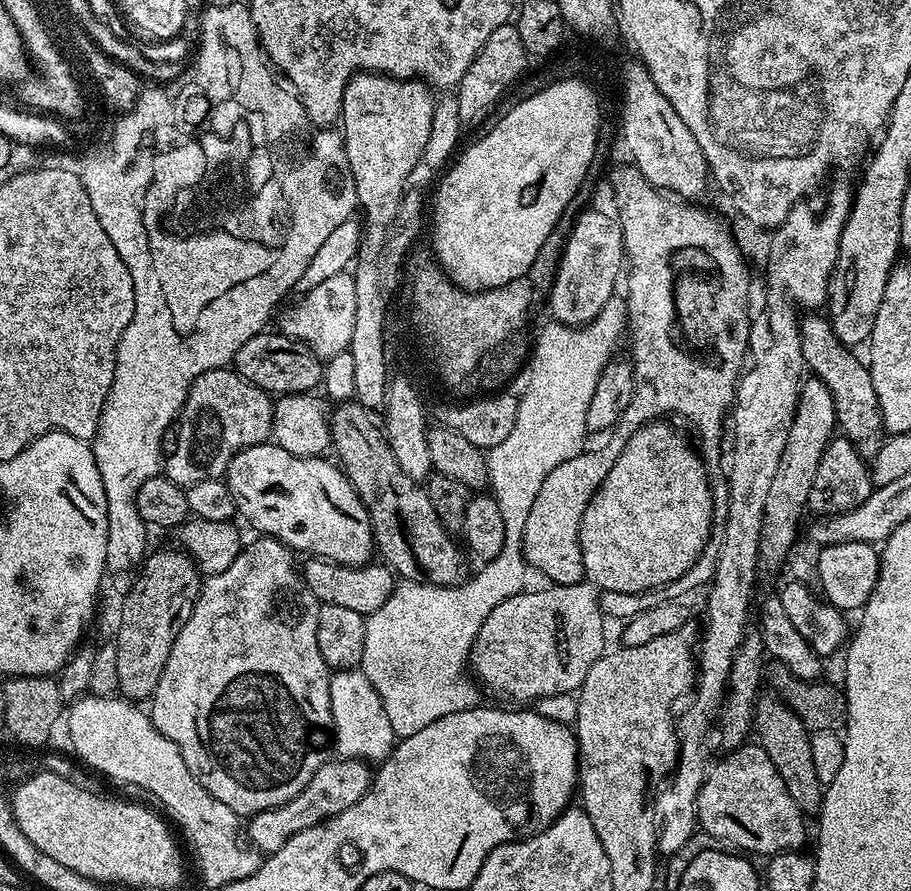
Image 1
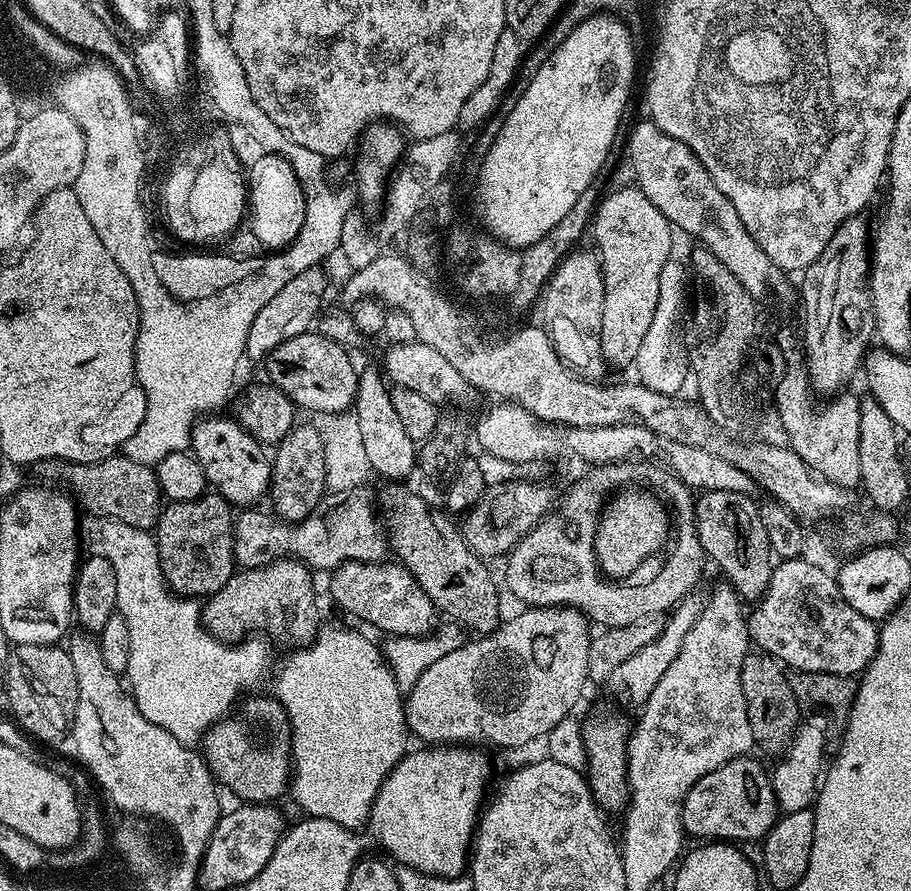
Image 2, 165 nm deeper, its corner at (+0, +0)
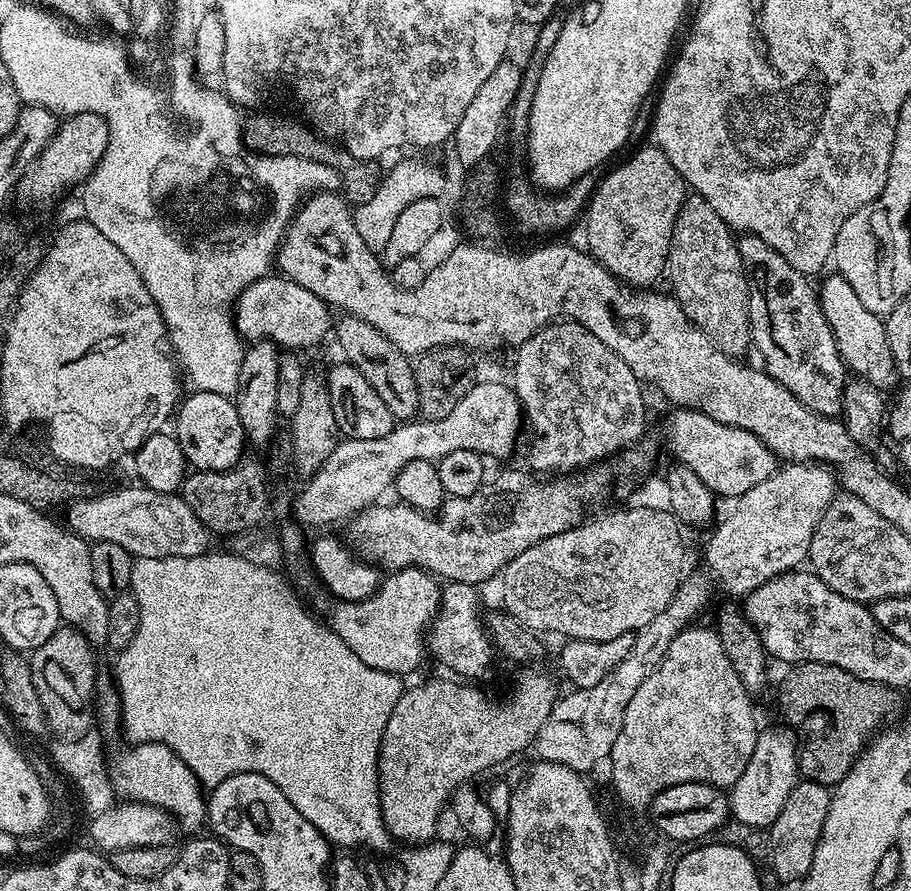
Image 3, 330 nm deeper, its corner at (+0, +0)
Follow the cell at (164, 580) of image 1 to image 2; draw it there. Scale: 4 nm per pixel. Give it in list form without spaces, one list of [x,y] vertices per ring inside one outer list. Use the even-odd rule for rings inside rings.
[[[212,490],[190,502],[173,500],[163,505],[154,535],[158,558],[169,589],[177,596],[207,598],[222,590],[234,574],[234,508],[228,499]]]

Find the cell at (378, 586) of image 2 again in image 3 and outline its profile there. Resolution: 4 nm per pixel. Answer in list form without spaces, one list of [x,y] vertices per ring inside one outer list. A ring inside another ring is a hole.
[[[448,582],[440,589],[440,609],[428,627],[426,648],[440,664],[468,682],[482,682],[492,676],[494,647],[488,636],[485,617],[480,616],[480,596],[475,587],[462,582]]]

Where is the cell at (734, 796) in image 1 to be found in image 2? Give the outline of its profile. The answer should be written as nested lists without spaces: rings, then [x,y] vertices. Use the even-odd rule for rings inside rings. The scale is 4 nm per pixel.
[[[751,755],[734,758],[730,762],[726,762],[726,766],[718,766],[718,770],[710,770],[710,774],[698,778],[698,782],[694,782],[694,786],[690,786],[690,794],[686,794],[684,805],[682,806],[682,826],[689,837],[704,836],[700,838],[711,838],[716,842],[743,842],[745,840],[755,840],[760,842],[767,836],[770,829],[776,825],[778,819],[778,805],[776,802],[776,795],[772,789],[772,781],[766,768],[764,772],[763,766],[760,765],[758,761],[752,759],[753,757]]]

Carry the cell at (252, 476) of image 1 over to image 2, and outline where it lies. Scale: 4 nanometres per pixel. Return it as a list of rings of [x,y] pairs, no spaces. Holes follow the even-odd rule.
[[[208,414],[192,427],[191,451],[202,466],[209,485],[228,499],[233,506],[252,506],[260,495],[269,491],[272,482],[272,465],[265,445],[245,430],[243,423],[227,420],[220,414]]]

